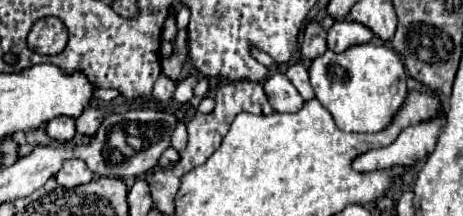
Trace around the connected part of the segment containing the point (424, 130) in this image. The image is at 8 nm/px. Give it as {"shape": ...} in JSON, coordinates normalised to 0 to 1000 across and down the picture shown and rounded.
{"shape":[[[950,532],[933,560],[877,588],[860,644],[825,690],[803,690],[773,736],[765,736],[760,773],[769,792],[808,792],[808,782],[838,782],[838,773],[886,773],[898,745],[916,736],[942,671],[946,616],[955,606],[963,551]]]}

